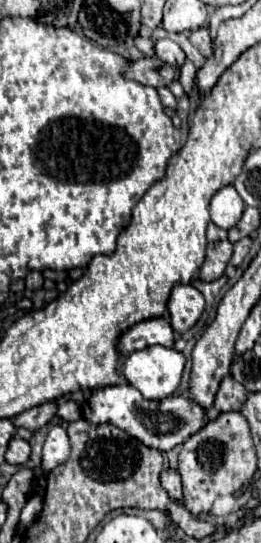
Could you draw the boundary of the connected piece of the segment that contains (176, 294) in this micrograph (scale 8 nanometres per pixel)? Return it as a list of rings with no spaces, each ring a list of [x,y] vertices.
[[[176,283],[170,293],[168,311],[170,311],[170,323],[174,331],[186,333],[190,327],[196,325],[204,311],[204,297],[194,285],[182,285]]]

